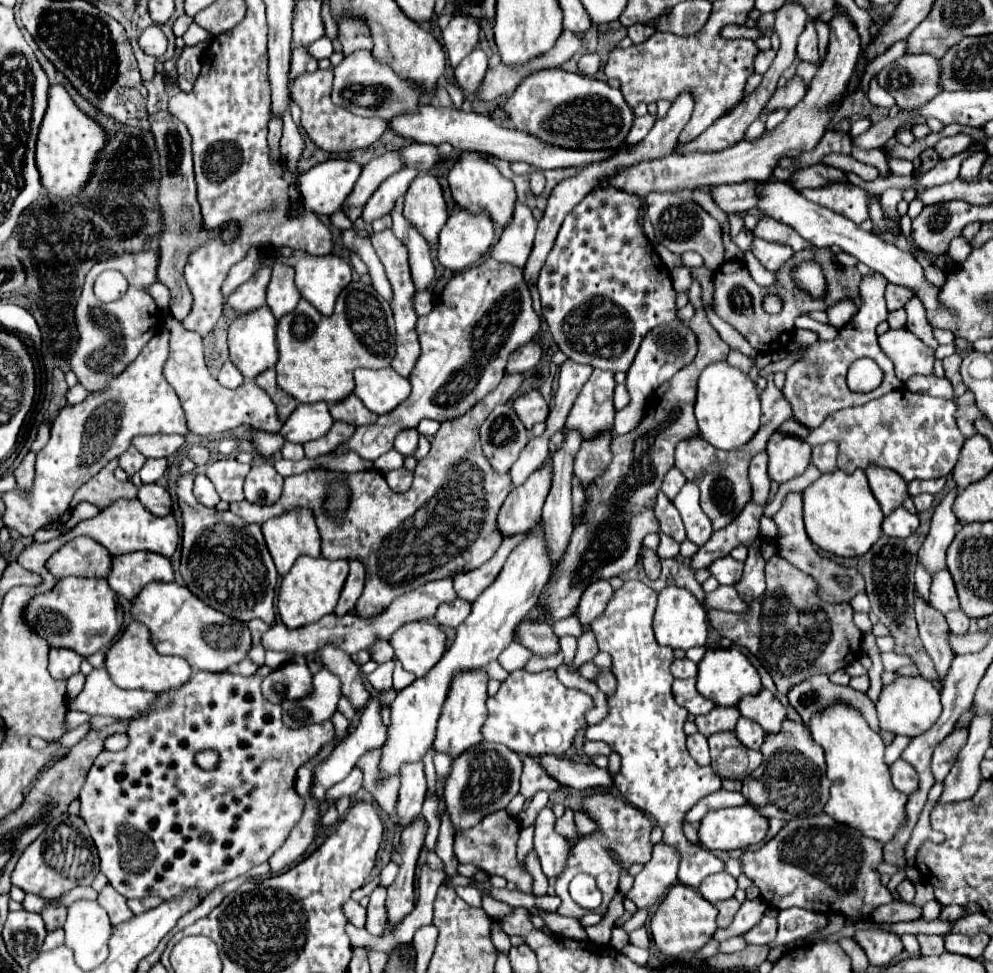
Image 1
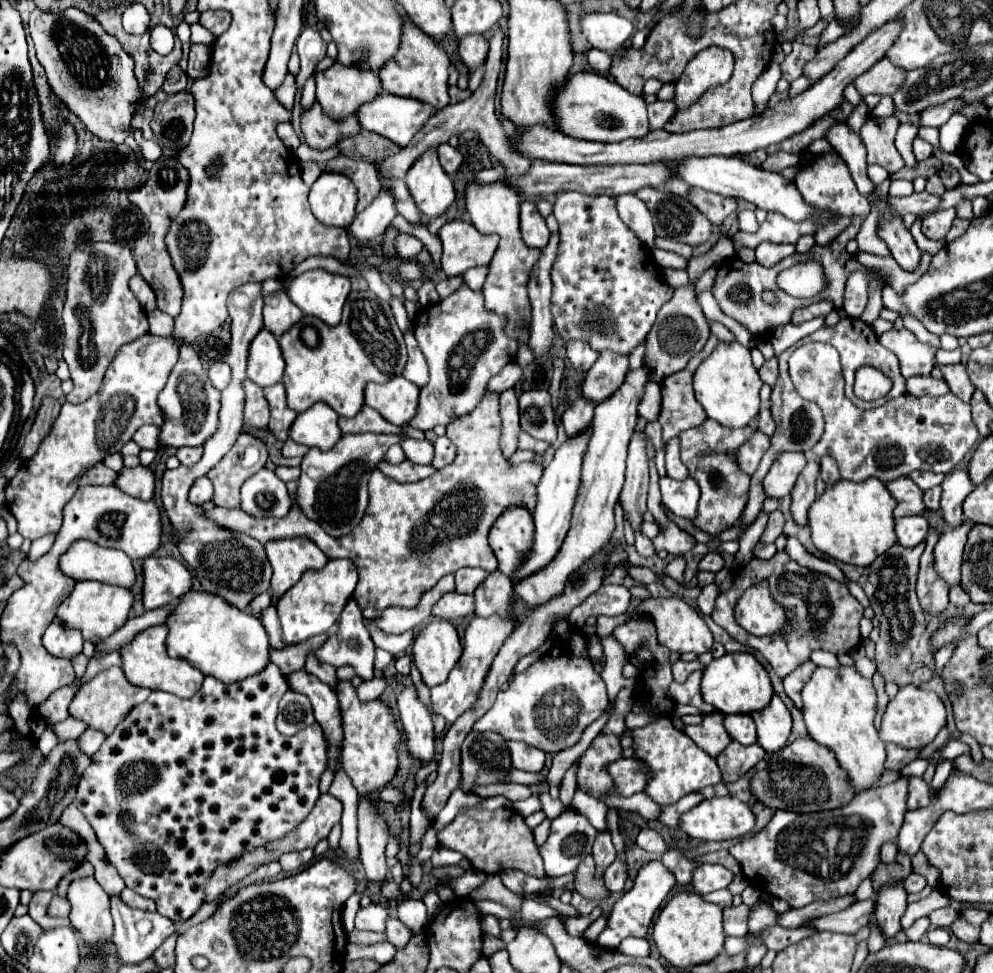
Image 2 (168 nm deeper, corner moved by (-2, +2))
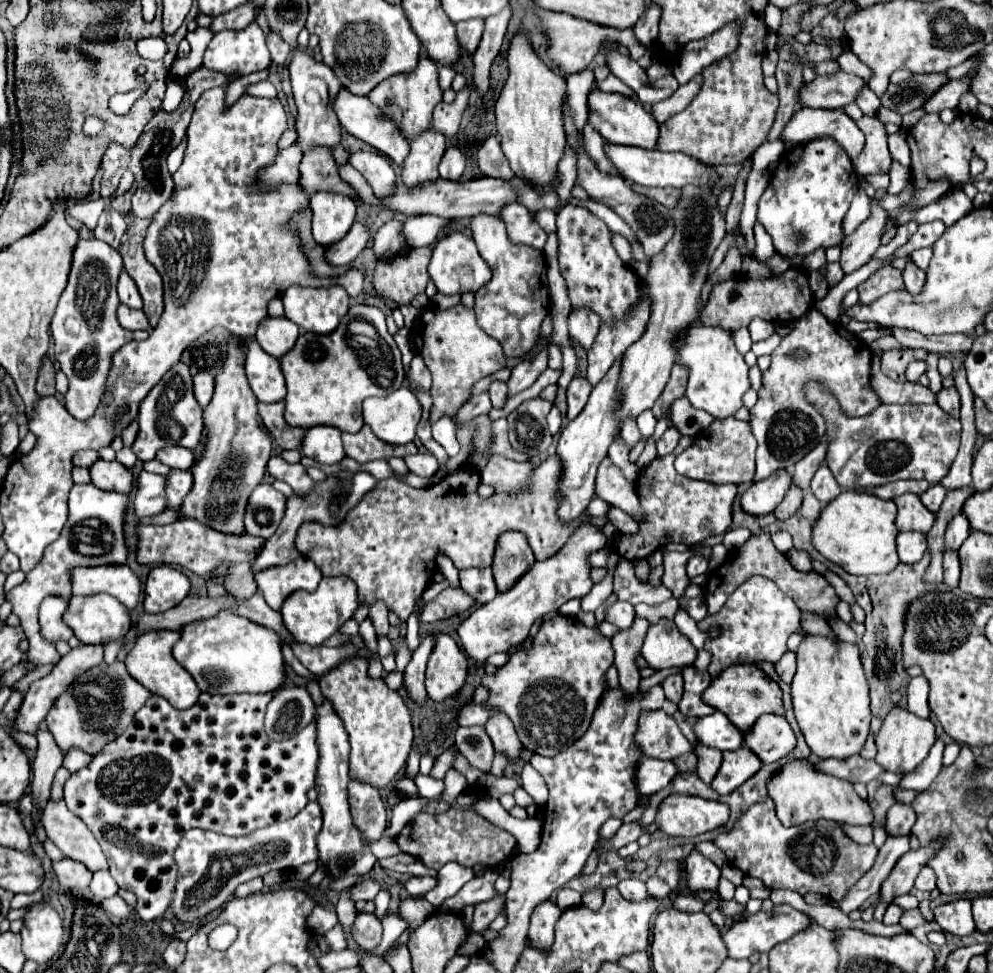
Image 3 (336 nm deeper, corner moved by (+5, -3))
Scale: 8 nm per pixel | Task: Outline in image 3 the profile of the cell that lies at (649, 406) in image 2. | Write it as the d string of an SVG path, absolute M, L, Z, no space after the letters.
M646 410L646 412L642 412L638 416L638 428L640 428L640 434L644 438L648 438L648 436L654 434L654 426L656 426L656 418L654 418L654 414L650 410Z

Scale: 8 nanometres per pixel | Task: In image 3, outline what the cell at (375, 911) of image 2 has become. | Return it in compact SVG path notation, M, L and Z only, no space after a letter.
M360 912L352 924L352 936L360 948L374 950L382 938L382 924L374 918L374 914Z

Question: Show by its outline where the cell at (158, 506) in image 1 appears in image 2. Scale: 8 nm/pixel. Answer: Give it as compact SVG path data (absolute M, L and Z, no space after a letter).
M135 467L135 469L123 469L117 479L117 487L125 493L139 497L143 501L151 501L155 495L155 477L151 469L147 467Z

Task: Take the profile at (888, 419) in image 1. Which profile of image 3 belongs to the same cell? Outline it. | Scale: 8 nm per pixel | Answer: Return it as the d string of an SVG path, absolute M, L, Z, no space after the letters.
M808 384L806 386L806 396L814 400L814 406L824 414L828 422L828 456L826 464L832 470L836 482L846 488L846 490L858 490L858 488L870 488L870 486L882 486L894 480L928 480L930 484L938 484L950 470L958 446L960 446L960 422L956 418L946 416L944 410L940 410L938 404L904 404L904 406L894 406L894 404L882 404L870 414L862 418L846 418L838 410L838 402L834 402L834 396L828 394L824 386L818 384Z

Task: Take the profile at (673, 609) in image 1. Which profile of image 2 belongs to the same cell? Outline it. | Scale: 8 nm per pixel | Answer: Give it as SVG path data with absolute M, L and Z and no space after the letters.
M661 597L661 599L649 599L645 601L645 611L653 617L653 623L657 627L657 639L661 645L669 647L671 651L677 653L707 653L711 651L713 645L713 635L709 631L709 627L705 625L701 613L697 609L693 609L687 601L683 601L681 597Z

